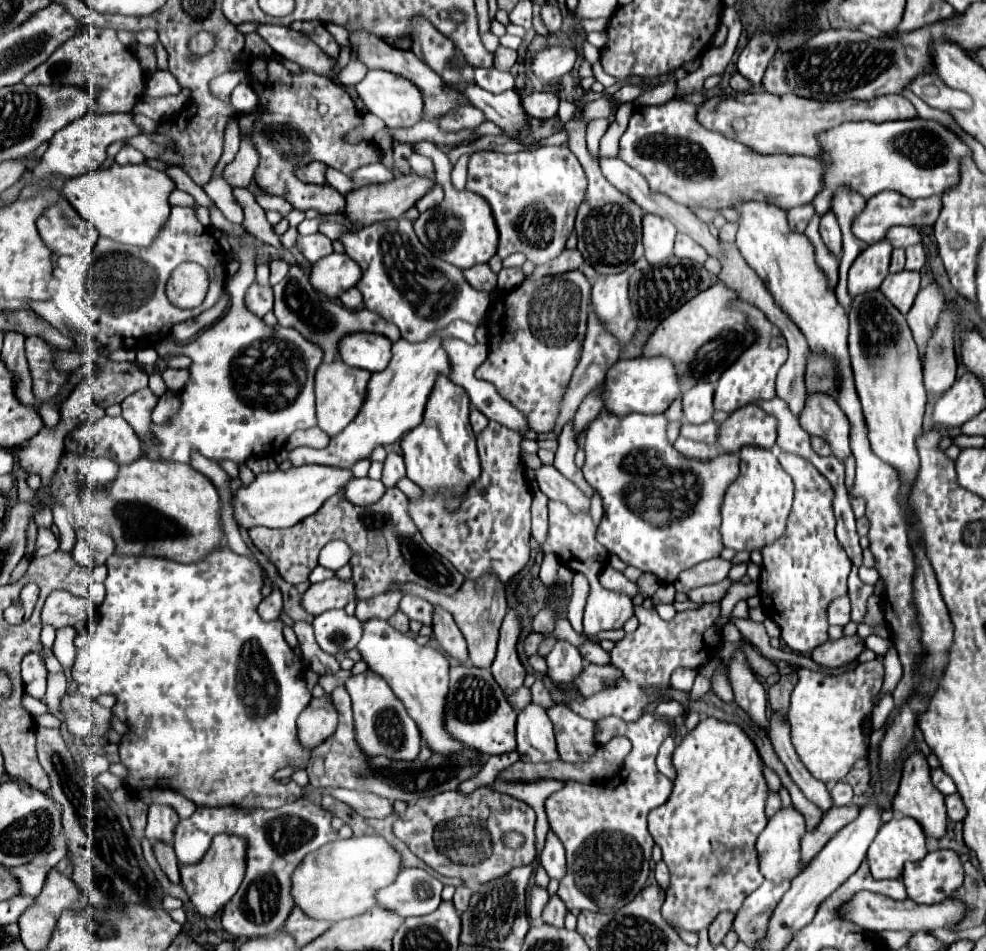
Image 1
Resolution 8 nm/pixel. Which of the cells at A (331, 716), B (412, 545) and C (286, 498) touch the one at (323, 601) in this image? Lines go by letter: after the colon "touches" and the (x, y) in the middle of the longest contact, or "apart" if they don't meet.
A: apart
B: touches (355, 588)
C: apart

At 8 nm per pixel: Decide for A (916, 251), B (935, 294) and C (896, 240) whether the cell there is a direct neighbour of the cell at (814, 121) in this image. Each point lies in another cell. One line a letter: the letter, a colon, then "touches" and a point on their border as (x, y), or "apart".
A: apart
B: apart
C: apart

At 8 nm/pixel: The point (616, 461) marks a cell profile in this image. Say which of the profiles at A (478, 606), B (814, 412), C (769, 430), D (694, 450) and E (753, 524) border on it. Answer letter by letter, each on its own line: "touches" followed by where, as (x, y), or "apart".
A: apart
B: apart
C: touches (729, 451)
D: touches (693, 458)
E: touches (723, 498)

